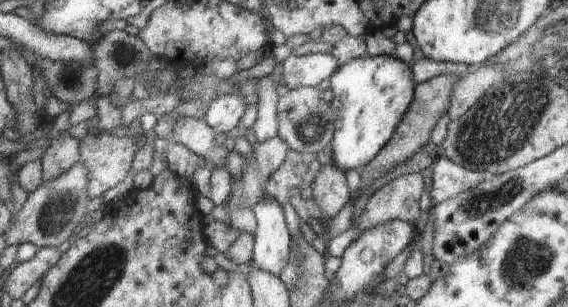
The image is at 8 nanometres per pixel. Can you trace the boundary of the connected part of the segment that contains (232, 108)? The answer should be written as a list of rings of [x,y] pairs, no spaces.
[[[237,91],[219,95],[207,107],[204,121],[217,134],[242,126],[240,120],[246,109],[246,102]]]

